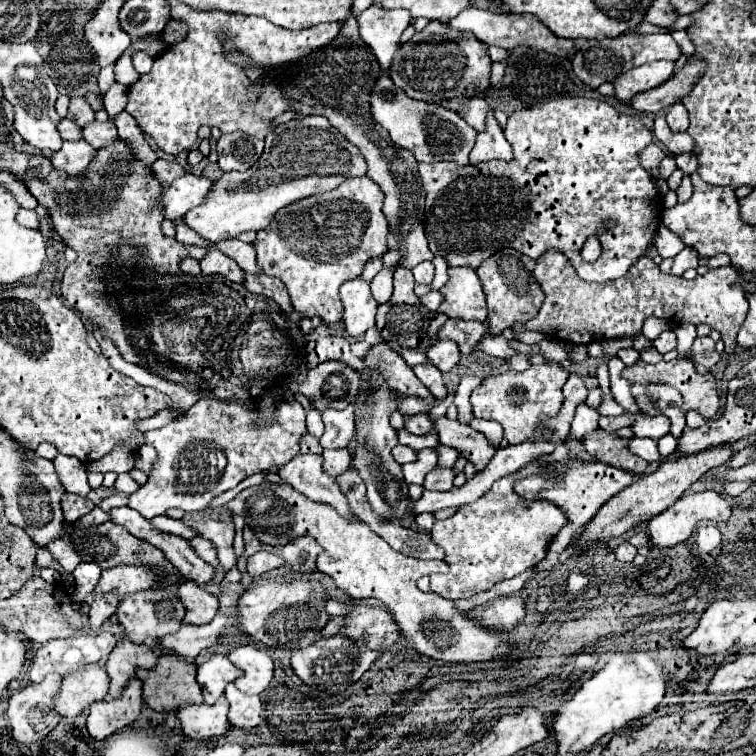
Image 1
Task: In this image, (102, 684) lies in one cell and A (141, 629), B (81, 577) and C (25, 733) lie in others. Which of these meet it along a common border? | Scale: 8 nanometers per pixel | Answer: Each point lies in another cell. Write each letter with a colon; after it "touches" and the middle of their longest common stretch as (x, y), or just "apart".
A: apart
B: apart
C: touches (55, 697)

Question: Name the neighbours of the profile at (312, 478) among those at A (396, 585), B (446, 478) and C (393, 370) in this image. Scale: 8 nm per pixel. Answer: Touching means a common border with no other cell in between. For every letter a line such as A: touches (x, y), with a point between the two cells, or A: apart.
A: touches (316, 501)
B: apart
C: apart

